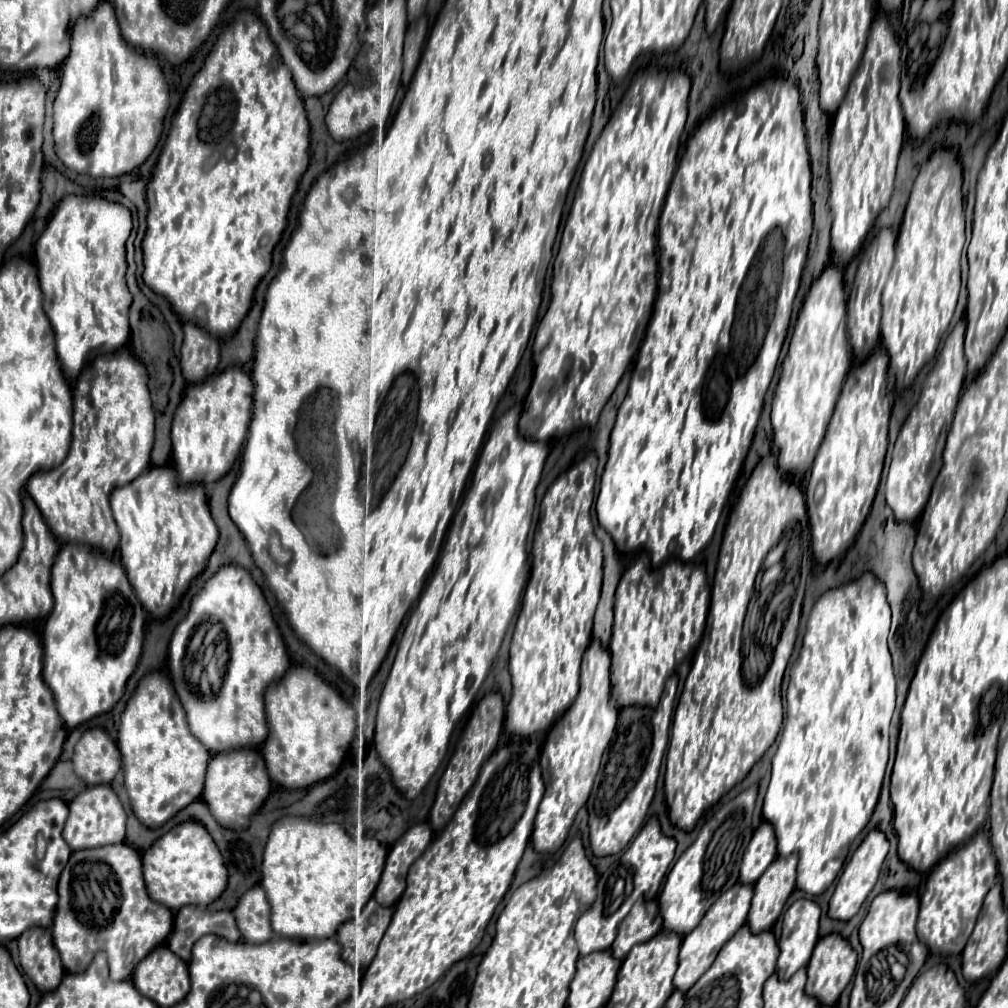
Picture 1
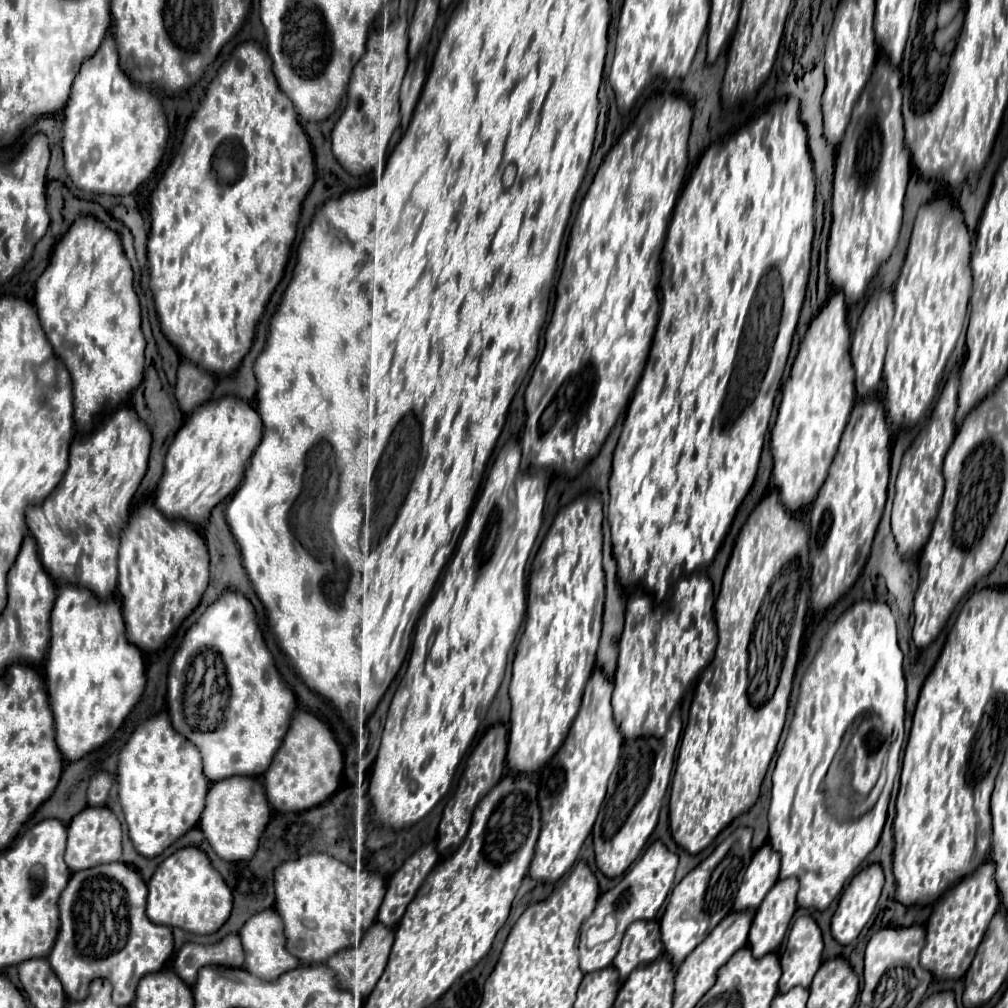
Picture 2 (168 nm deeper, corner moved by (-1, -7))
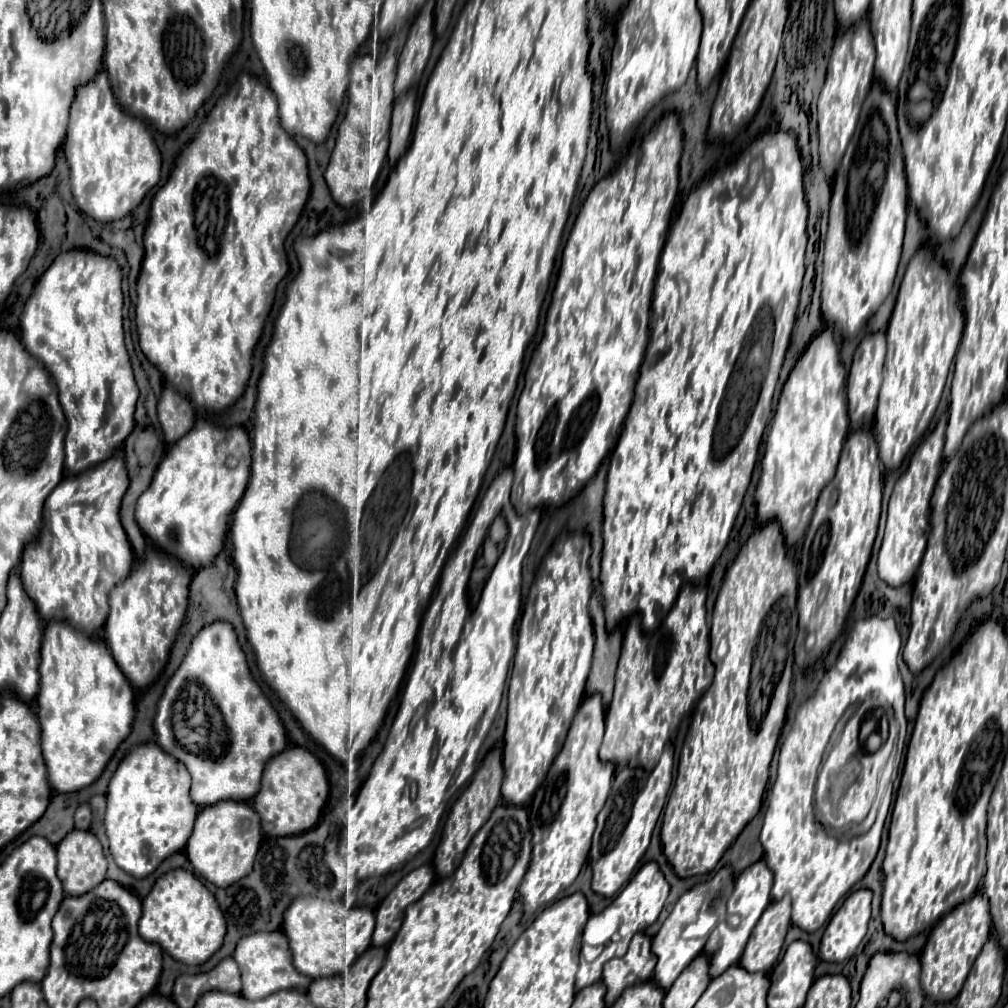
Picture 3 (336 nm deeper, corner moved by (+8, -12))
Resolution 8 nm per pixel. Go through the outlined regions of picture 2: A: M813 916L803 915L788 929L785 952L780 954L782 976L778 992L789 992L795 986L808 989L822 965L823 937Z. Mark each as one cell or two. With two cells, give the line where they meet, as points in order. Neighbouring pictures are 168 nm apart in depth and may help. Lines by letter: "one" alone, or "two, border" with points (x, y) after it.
A: one

